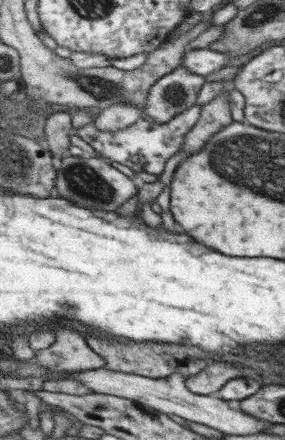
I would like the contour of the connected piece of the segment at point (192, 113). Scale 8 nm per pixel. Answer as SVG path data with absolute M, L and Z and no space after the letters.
M206 104L196 105L179 114L167 123L156 123L145 117L130 128L118 132L104 132L95 122L87 124L82 129L74 130L76 135L88 142L96 152L107 160L114 160L132 168L136 172L146 171L160 175L167 169L168 162L180 154L186 144L187 135L200 122Z

